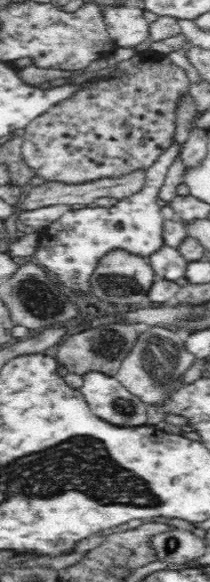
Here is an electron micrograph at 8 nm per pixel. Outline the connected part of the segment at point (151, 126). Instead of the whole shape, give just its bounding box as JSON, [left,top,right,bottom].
[21,50,189,184]

